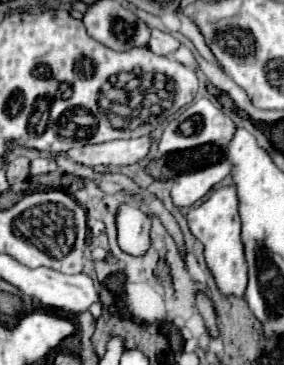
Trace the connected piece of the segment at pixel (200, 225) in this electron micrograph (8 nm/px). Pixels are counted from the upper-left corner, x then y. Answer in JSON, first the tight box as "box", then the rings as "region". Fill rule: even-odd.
{"box":[188,186,248,298],"region":[[[222,186],[212,192],[200,206],[188,212],[190,232],[204,244],[206,266],[210,268],[216,286],[222,296],[242,298],[248,284],[248,264],[244,256],[244,244],[240,236],[240,214],[238,214],[238,192],[236,186]]]}

